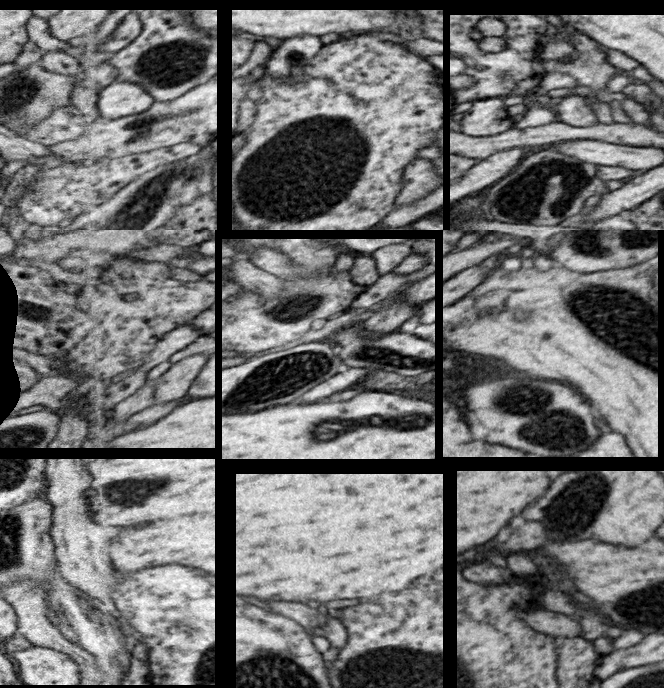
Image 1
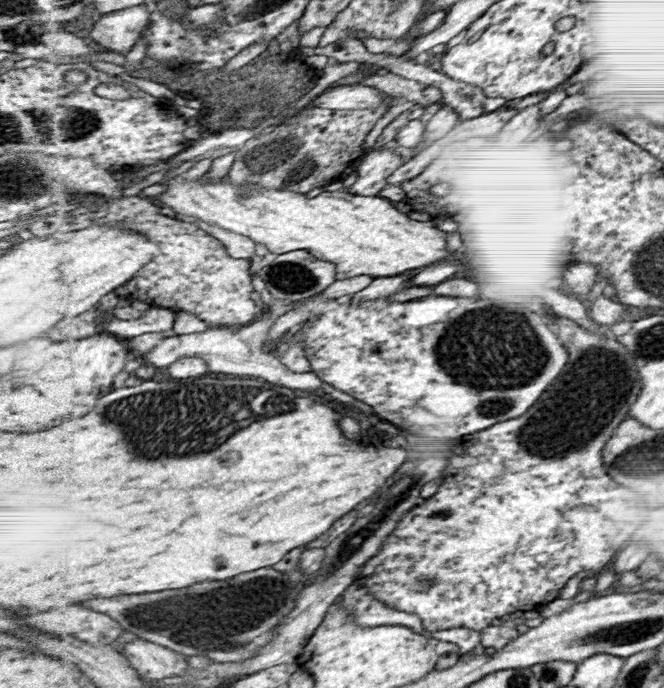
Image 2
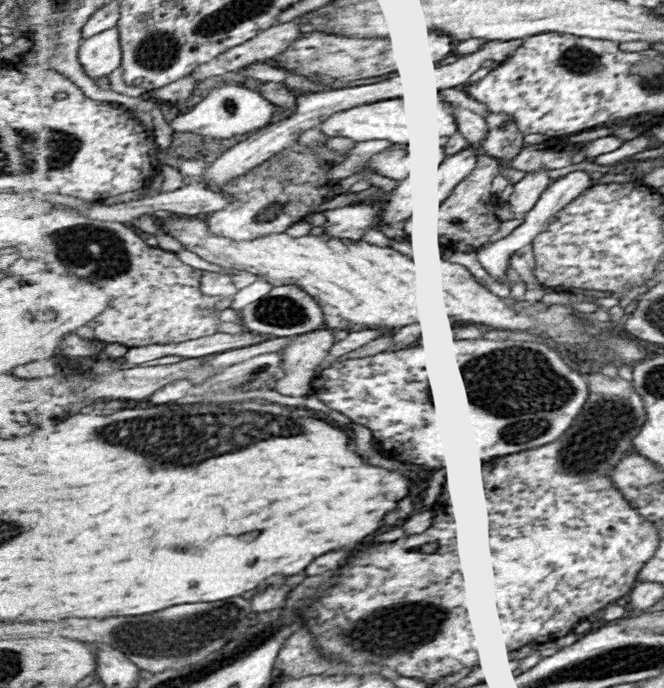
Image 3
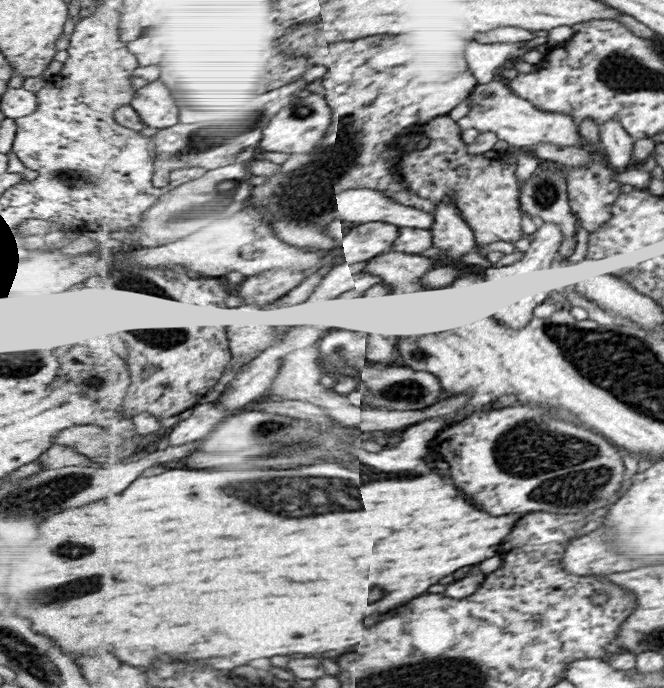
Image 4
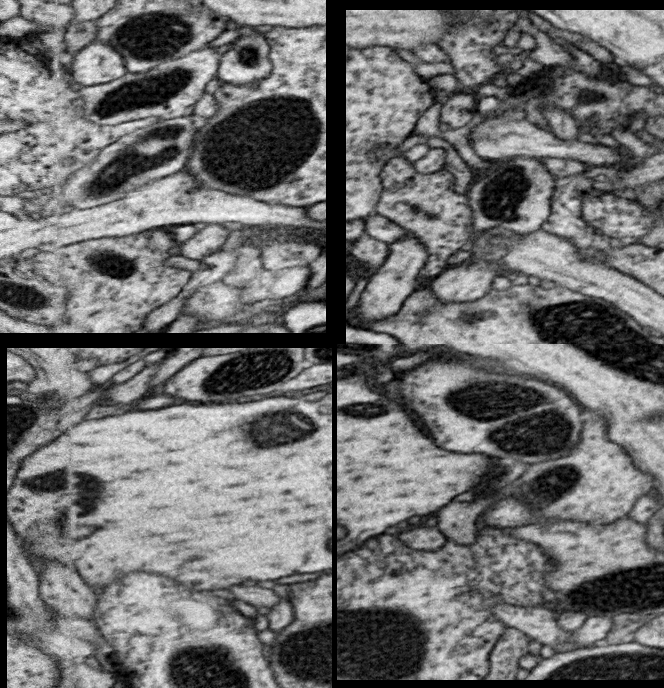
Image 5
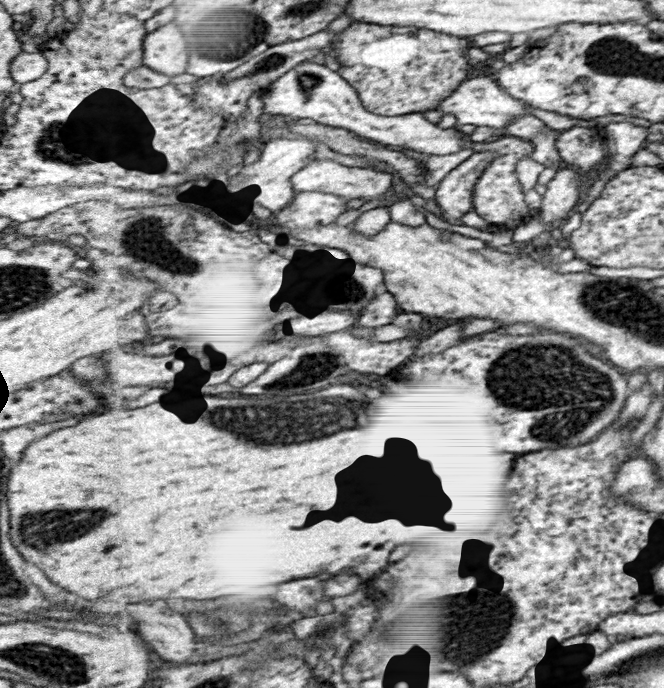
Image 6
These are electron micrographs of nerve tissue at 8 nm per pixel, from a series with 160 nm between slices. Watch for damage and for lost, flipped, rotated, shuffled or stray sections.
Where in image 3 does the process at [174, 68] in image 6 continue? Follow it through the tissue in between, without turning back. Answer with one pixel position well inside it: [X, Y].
[100, 56]

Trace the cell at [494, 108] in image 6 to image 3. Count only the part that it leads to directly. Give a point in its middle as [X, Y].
[394, 120]

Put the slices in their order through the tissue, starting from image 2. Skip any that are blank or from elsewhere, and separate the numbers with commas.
2, 3, 6, 4, 5, 1

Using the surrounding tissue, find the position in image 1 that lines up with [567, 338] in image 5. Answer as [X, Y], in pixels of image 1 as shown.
[578, 312]

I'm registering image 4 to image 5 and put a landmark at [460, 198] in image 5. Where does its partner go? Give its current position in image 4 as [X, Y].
[499, 193]

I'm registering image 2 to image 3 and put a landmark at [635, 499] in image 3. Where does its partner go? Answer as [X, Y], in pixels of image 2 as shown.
[608, 475]

